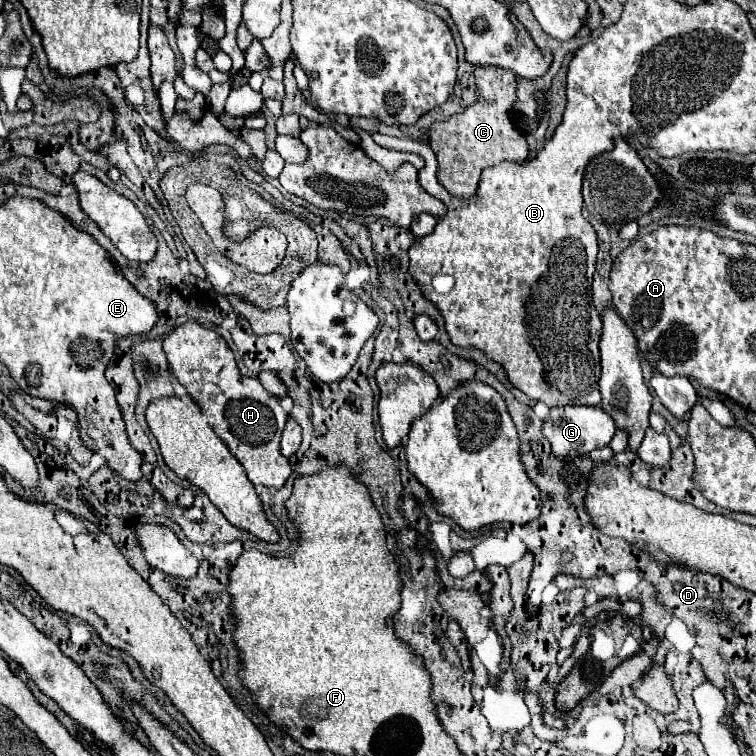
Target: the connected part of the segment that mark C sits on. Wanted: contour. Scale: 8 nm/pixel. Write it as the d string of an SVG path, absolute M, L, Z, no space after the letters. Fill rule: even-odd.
M479 66L475 70L475 84L483 100L479 100L473 108L467 108L465 112L449 118L447 122L437 122L431 126L429 146L433 146L433 152L437 156L439 168L437 168L437 180L439 184L457 198L467 200L475 194L479 188L479 178L483 168L513 160L523 162L529 154L525 136L513 122L513 100L515 100L515 74L511 70L503 68L483 68Z

